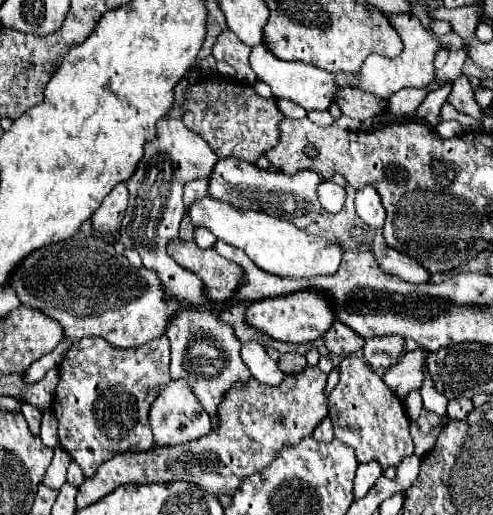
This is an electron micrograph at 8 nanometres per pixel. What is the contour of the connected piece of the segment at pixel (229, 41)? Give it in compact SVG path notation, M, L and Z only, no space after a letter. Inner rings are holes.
M223 30L213 44L213 56L217 62L227 62L235 68L237 81L243 86L253 86L257 77L249 64L250 47L231 32Z

